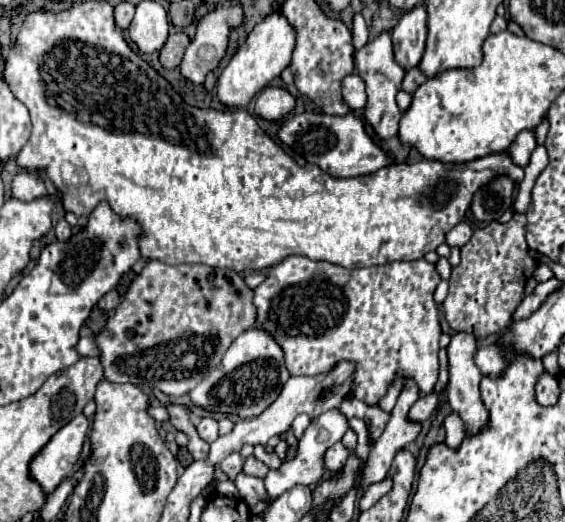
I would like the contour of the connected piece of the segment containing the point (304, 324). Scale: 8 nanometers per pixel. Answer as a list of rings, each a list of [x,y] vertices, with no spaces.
[[[288,256],[276,264],[268,272],[268,278],[254,290],[254,302],[258,308],[256,326],[264,326],[264,330],[280,342],[292,376],[328,374],[338,362],[346,360],[356,364],[352,374],[352,382],[356,386],[354,396],[366,404],[378,404],[378,398],[386,396],[396,374],[408,374],[408,378],[416,380],[424,394],[430,394],[438,380],[438,340],[442,334],[438,322],[440,312],[432,294],[440,280],[442,278],[436,272],[436,266],[426,260],[390,262],[384,266],[346,270],[330,262]]]

